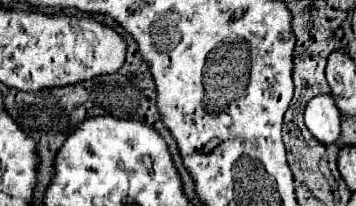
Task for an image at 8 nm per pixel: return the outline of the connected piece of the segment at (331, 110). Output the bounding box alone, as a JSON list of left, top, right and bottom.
[304,94,340,144]

